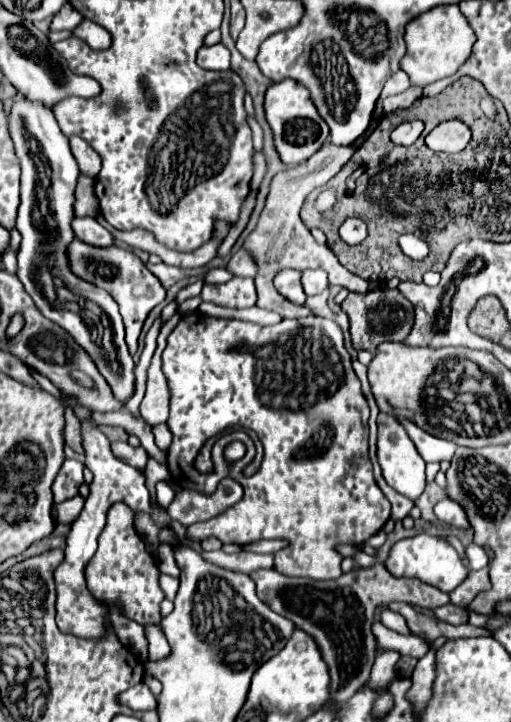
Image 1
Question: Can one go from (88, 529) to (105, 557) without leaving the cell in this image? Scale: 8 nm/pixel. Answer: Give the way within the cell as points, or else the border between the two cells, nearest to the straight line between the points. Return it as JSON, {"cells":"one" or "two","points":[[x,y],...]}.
{"cells":"two","points":[[94,595],[87,587],[86,568],[98,549],[98,538],[105,528],[107,513],[111,505],[118,503]]}

